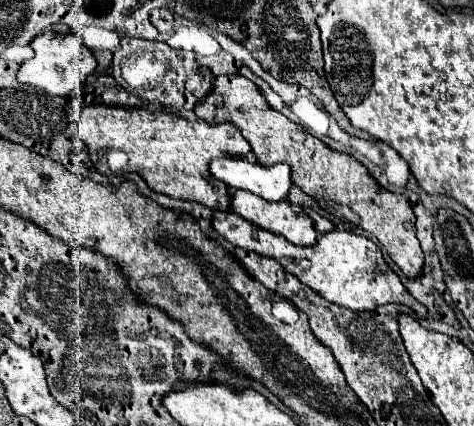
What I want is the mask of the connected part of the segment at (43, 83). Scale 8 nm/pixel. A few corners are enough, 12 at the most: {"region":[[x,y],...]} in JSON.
{"region":[[41,33],[17,81],[69,95],[97,67],[75,33]]}

